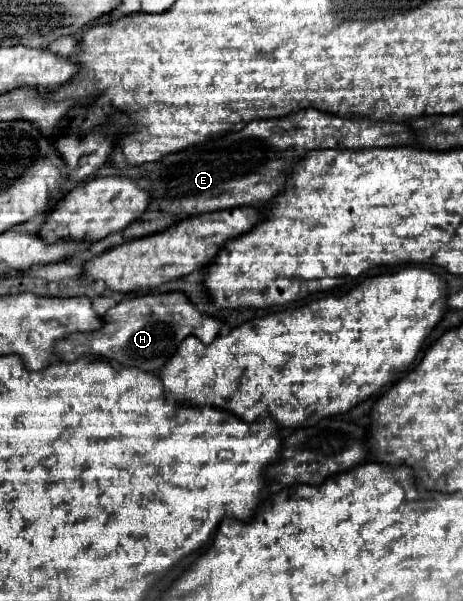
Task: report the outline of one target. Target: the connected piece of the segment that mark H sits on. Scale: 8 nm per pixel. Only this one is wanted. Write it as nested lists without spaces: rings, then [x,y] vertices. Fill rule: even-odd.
[[[171,291],[159,295],[139,295],[117,303],[105,315],[105,327],[91,333],[73,333],[71,337],[57,343],[57,357],[61,361],[75,361],[79,355],[99,355],[121,365],[139,367],[143,371],[159,373],[177,347],[189,335],[195,335],[205,345],[211,343],[223,325],[223,319],[199,313],[199,309],[189,301],[185,293]]]

